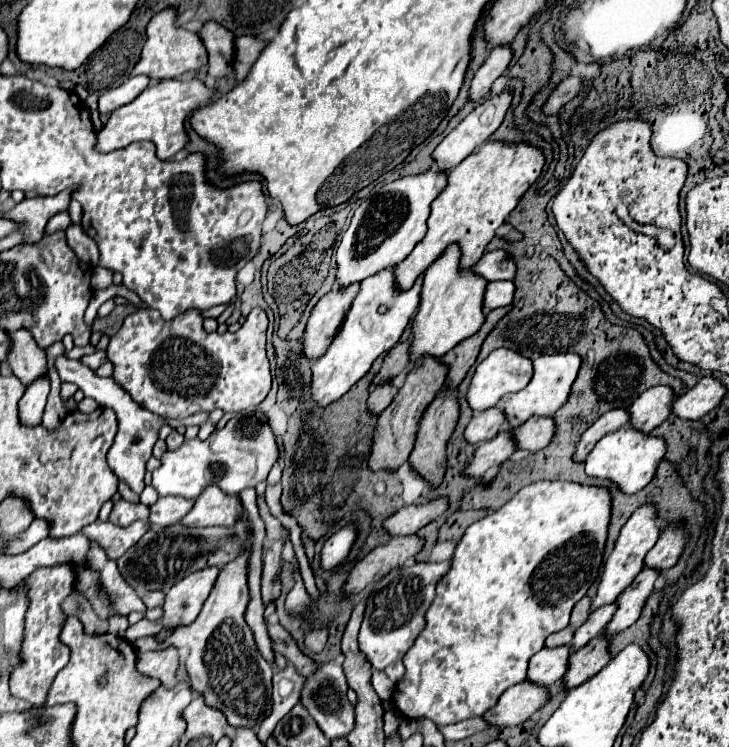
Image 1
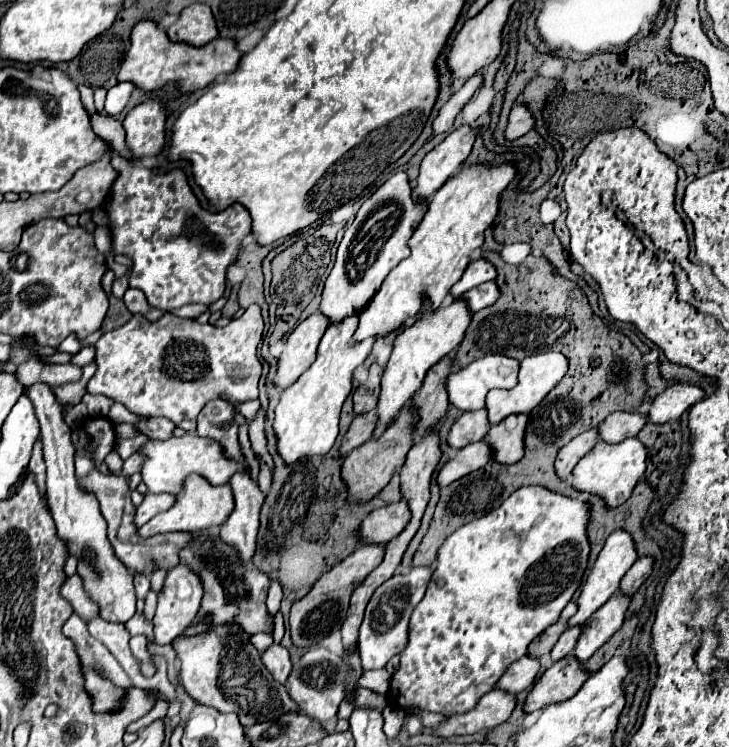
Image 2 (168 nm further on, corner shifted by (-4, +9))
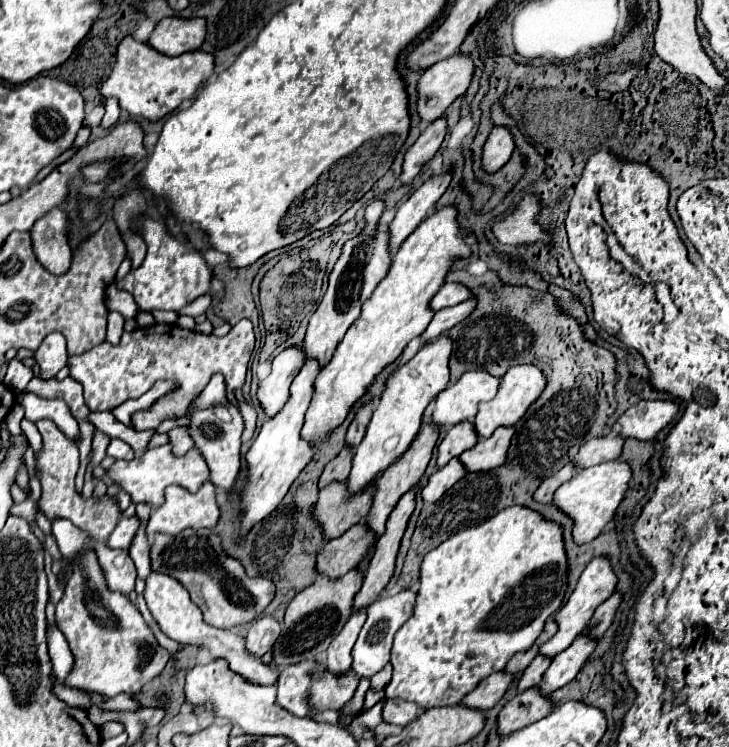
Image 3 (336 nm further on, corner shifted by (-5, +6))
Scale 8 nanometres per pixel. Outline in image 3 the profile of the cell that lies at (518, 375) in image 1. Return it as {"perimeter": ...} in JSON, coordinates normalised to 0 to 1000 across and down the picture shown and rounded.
{"perimeter":[[[639,498],[628,506],[628,511],[623,514],[615,514],[612,522],[606,522],[601,530],[598,530],[598,541],[595,541],[595,554],[593,554],[593,562],[595,568],[601,570],[623,570],[628,565],[636,565],[636,562],[647,562],[653,557],[653,549],[656,549],[656,541],[664,538],[664,535],[672,535],[683,527],[683,519],[686,519],[686,506],[683,503],[675,503],[669,498]]]}

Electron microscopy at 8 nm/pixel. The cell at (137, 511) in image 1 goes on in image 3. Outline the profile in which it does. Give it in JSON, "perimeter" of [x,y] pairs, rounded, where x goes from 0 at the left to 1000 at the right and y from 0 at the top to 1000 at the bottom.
{"perimeter":[[[55,562],[49,565],[60,597],[58,605],[49,613],[49,629],[52,629],[52,640],[58,645],[58,664],[52,669],[52,677],[58,685],[63,685],[66,696],[82,691],[82,693],[93,693],[102,704],[118,710],[126,715],[126,720],[132,720],[134,726],[145,728],[148,718],[156,712],[156,707],[162,704],[162,696],[167,691],[165,685],[165,675],[162,667],[154,667],[148,661],[143,661],[140,667],[112,667],[112,659],[104,656],[104,635],[110,627],[110,614],[107,612],[107,597],[102,592],[93,592],[93,586],[88,586],[88,581],[82,581],[82,576],[77,576],[77,570],[66,562]]]}

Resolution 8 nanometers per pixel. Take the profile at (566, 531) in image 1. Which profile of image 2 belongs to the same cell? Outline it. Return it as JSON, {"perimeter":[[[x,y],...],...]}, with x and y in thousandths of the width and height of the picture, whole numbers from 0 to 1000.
{"perimeter":[[[715,652],[709,655],[698,668],[693,668],[687,673],[684,681],[668,687],[660,695],[652,695],[635,705],[630,705],[627,711],[621,711],[619,719],[613,719],[608,724],[608,730],[599,738],[599,759],[594,764],[594,772],[588,778],[586,794],[580,799],[580,805],[569,813],[569,818],[564,821],[564,831],[561,831],[561,861],[550,874],[550,885],[547,885],[547,896],[539,901],[536,906],[536,922],[534,922],[534,936],[547,946],[547,949],[586,949],[594,954],[605,954],[605,957],[621,957],[621,954],[641,954],[646,952],[646,946],[654,944],[654,938],[679,920],[682,909],[690,904],[690,898],[695,896],[698,888],[715,882],[723,874],[723,863],[739,850],[745,847],[753,837],[759,837],[772,813],[781,807],[781,802],[786,799],[786,794],[791,791],[791,786],[797,783],[797,772],[802,767],[805,759],[805,746],[808,746],[808,724],[805,724],[805,700],[808,700],[808,676],[789,671],[789,668],[778,668],[775,663],[759,660],[748,652]]]}

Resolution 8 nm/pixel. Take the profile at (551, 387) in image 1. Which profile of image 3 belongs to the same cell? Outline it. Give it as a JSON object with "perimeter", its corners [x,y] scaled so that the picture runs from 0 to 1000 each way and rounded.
{"perimeter":[[[716,487],[716,490],[702,490],[691,503],[686,522],[680,533],[669,538],[658,538],[658,549],[650,560],[650,570],[658,586],[669,586],[683,570],[705,570],[727,546],[727,541],[746,525],[749,517],[749,503],[735,487]]]}

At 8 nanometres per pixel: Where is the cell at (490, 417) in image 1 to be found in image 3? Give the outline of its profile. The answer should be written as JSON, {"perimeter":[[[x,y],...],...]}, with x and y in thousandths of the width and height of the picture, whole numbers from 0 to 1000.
{"perimeter":[[[631,565],[615,576],[609,589],[601,597],[601,627],[615,621],[623,610],[631,610],[636,602],[647,600],[656,592],[656,578],[647,565]]]}

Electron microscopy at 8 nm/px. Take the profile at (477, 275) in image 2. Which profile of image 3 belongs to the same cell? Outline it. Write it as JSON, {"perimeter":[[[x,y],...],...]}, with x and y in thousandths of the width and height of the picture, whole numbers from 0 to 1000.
{"perimeter":[[[617,378],[601,388],[598,399],[593,399],[593,412],[606,415],[612,410],[626,410],[626,407],[642,402],[645,396],[647,396],[647,388],[642,383],[628,380],[628,378]]]}

